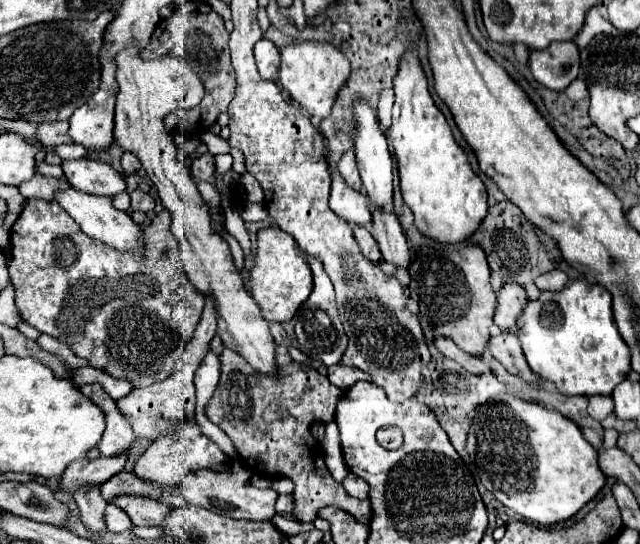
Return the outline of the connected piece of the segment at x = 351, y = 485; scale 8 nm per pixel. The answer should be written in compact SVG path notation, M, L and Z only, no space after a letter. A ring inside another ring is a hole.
M349 473L349 475L347 475L347 479L343 481L343 487L345 487L345 491L347 491L351 497L357 497L357 499L367 499L369 485L367 485L363 479L355 477L353 473Z

